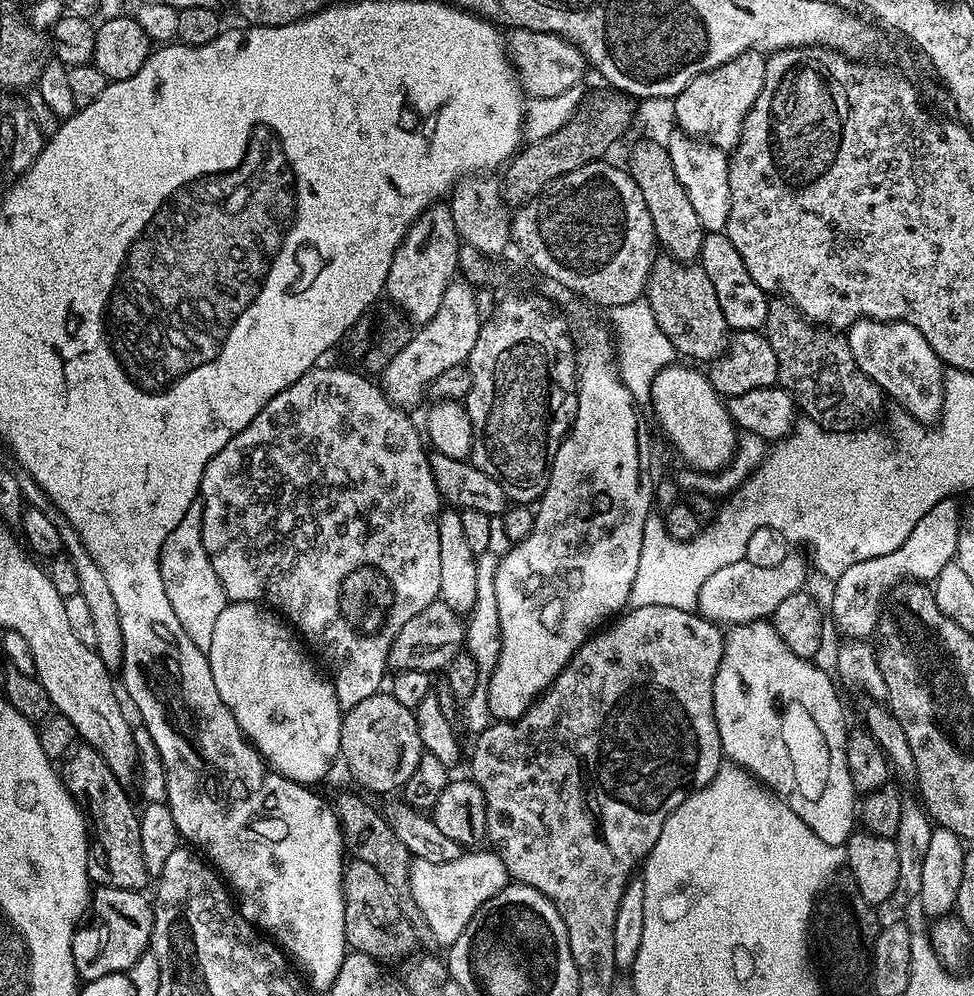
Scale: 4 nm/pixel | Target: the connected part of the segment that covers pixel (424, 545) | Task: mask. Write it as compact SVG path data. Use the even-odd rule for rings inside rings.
M317 366L311 368L306 374L302 374L302 378L298 378L298 382L294 382L286 390L282 390L274 398L270 398L270 402L266 402L266 406L254 417L250 422L250 426L246 426L234 438L230 438L230 442L226 442L226 446L222 446L222 450L218 450L218 454L214 454L214 458L206 466L206 470L202 474L202 482L200 483L199 499L204 500L204 506L199 509L201 514L202 526L202 542L206 546L206 556L212 557L214 570L217 571L218 578L224 587L225 594L229 601L247 600L255 602L261 606L267 606L275 610L299 635L302 637L303 643L322 661L323 667L326 669L327 675L330 677L336 697L340 703L341 709L347 710L358 706L358 702L377 695L381 691L380 683L384 680L384 672L389 671L388 655L390 654L390 646L394 642L394 638L398 638L398 630L402 630L402 626L406 626L406 622L410 622L410 618L414 618L414 614L418 614L422 610L426 610L426 606L430 606L441 595L440 583L441 575L441 551L439 549L439 516L442 509L442 497L438 486L434 482L434 474L432 467L428 461L430 452L426 447L425 437L408 421L409 413L405 409L393 404L388 399L388 395L379 383L371 384L367 375L361 374L359 371L351 372L348 368L324 368L325 366Z

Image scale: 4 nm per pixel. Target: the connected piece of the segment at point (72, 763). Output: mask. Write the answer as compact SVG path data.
M87 746L77 747L63 761L63 764L64 785L73 796L77 798L85 796L88 799L86 816L94 833L94 859L88 865L89 877L100 886L135 892L147 889L150 869L142 854L142 834L140 833L142 816L136 813L136 808L128 797L129 789L120 784L118 778L114 778L114 770L106 766L102 754L98 754Z

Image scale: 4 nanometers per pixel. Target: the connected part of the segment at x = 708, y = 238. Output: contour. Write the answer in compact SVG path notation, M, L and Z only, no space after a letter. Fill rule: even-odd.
M709 232L705 235L698 266L706 278L710 278L714 294L718 294L718 306L722 306L722 318L726 318L729 329L733 333L760 332L766 322L770 296L758 286L758 282L754 282L754 278L750 278L750 270L746 270L727 232Z

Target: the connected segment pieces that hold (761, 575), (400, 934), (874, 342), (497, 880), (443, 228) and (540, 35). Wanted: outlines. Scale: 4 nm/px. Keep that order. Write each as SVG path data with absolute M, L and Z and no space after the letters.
M789 554L786 562L774 568L753 566L749 560L739 560L710 574L710 578L702 584L696 608L699 615L718 625L731 626L749 624L755 620L767 621L774 614L774 610L778 610L778 605L783 600L807 585L804 584L807 580L808 564L796 554Z
M355 858L351 859L345 865L343 892L343 932L351 951L370 954L376 960L390 964L394 960L400 962L407 959L416 950L416 930L406 918L397 893L374 866Z
M858 320L846 335L861 376L870 377L889 401L897 400L907 415L925 426L935 425L943 417L946 368L914 326L900 321Z
M491 850L465 851L454 862L426 862L413 859L410 866L408 892L428 927L428 932L443 946L451 946L458 934L466 930L470 918L494 894L498 894L510 882L510 877L502 858Z
M444 202L428 208L408 228L390 266L386 296L413 325L428 324L438 314L438 308L442 306L442 296L458 276L458 250L461 243L451 207Z
M515 29L509 37L509 53L525 93L533 99L557 97L566 90L581 85L588 71L587 58L580 50L570 49L570 42L552 32Z

